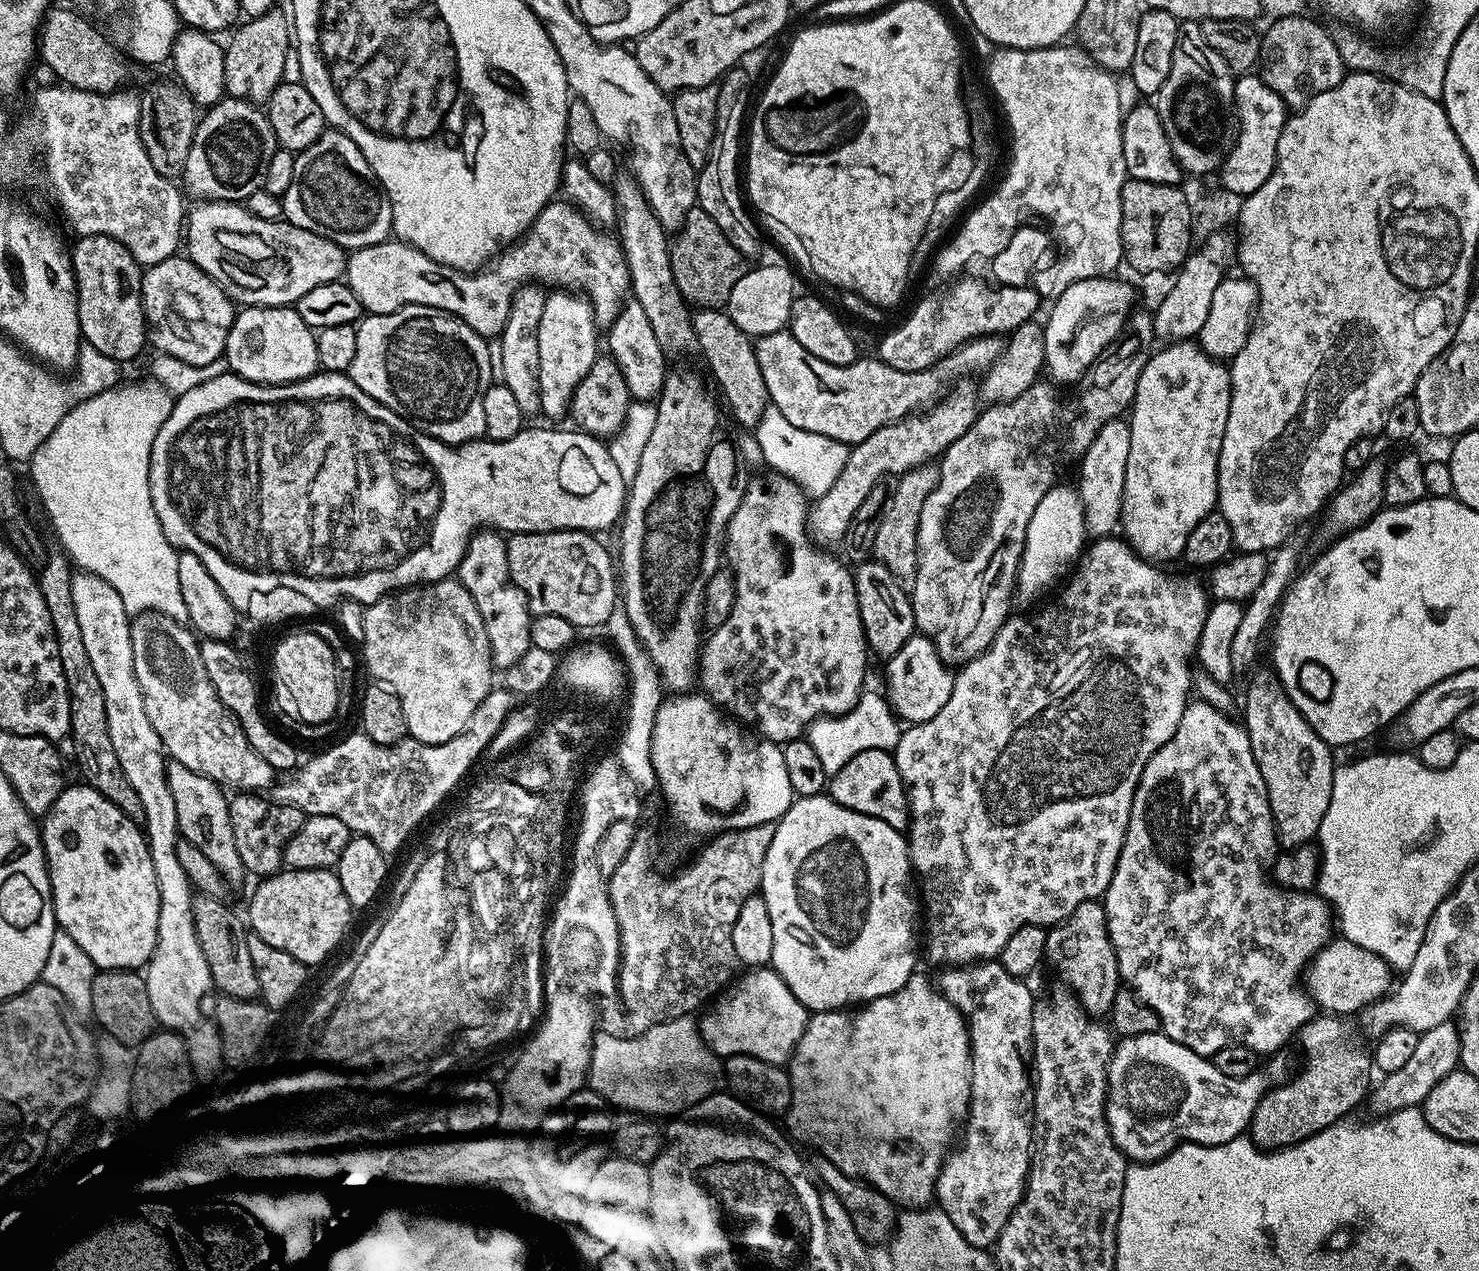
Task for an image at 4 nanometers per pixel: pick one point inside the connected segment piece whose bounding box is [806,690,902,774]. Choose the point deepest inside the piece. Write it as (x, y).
(871, 724)

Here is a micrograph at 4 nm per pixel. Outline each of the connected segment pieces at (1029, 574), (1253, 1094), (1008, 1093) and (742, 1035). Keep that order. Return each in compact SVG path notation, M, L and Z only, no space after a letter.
M1063 482L1053 484L1042 502L1038 502L1038 506L1034 508L1034 518L1026 528L1026 542L1016 575L1015 603L1035 605L1035 600L1043 592L1050 591L1052 587L1055 589L1075 569L1088 539L1088 527L1079 491L1073 485L1071 488Z
M1161 1030L1150 1034L1123 1037L1115 1045L1108 1064L1108 1125L1120 1151L1132 1162L1161 1160L1179 1144L1221 1144L1249 1131L1258 1102L1273 1085L1289 1079L1288 1060L1284 1054L1271 1057L1268 1076L1263 1070L1246 1074L1246 1078L1226 1078L1207 1056L1194 1054L1182 1042L1174 1042Z
M995 959L948 966L941 972L939 987L968 1021L972 1038L972 1102L962 1139L944 1161L935 1199L940 1211L958 1226L968 1242L988 1250L1020 1205L1034 1163L1032 1124L1034 1128L1036 1109L1034 1076L1030 1071L1034 995L1021 977L1010 974Z
M756 966L745 972L748 973L744 977L741 975L735 981L736 989L733 992L725 991L715 1001L717 1004L705 1014L704 1024L702 1020L704 1043L720 1058L748 1053L771 1064L787 1065L808 1025L809 1009L805 1007L803 1001L792 991L791 986L776 972L775 968Z

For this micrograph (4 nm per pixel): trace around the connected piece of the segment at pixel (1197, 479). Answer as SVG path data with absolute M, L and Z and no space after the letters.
M1178 340L1163 345L1164 349L1153 351L1149 356L1142 374L1138 378L1138 386L1134 390L1132 407L1130 409L1130 458L1126 464L1126 486L1122 490L1122 514L1120 515L1119 531L1123 539L1127 540L1137 556L1149 562L1160 560L1179 561L1184 554L1186 538L1190 538L1190 530L1206 518L1218 504L1216 491L1218 490L1218 458L1222 450L1222 434L1226 434L1226 418L1230 418L1230 394L1232 393L1232 373L1227 363L1214 360L1200 349L1199 343L1192 340Z

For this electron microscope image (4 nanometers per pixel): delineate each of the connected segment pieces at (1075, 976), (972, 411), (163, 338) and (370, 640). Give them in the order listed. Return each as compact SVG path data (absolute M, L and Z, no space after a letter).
M1087 900L1059 924L1048 928L1046 960L1056 967L1063 983L1080 998L1090 1016L1104 1018L1111 1013L1114 998L1122 991L1118 958L1110 942L1106 910L1100 900Z
M965 378L939 404L934 404L919 414L907 416L897 424L882 426L874 430L870 438L851 445L846 466L842 468L838 482L834 482L834 486L830 486L826 494L819 496L811 507L806 527L813 541L820 546L832 546L828 544L836 544L839 540L841 543L847 537L848 527L852 524L858 506L862 506L866 494L870 494L876 484L888 478L884 476L899 478L905 472L943 456L947 448L958 442L958 438L962 438L962 434L966 434L966 430L970 430L970 426L976 421L976 404L978 405L977 385Z
M177 254L157 264L147 265L140 278L140 301L144 307L147 343L151 347L153 344L159 355L171 356L173 361L192 370L204 370L207 364L223 357L228 331L238 311L237 305L220 289L218 282L214 282L214 278L206 275L187 255Z
M456 578L396 590L367 605L362 647L362 664L368 667L369 677L394 686L406 714L408 736L424 744L450 742L450 738L465 731L472 723L474 710L494 687L492 646L484 618L470 590Z

